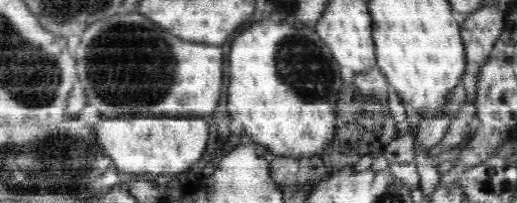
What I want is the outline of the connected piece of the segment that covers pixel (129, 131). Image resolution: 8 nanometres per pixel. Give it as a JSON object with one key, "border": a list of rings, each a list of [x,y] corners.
{"border":[[[200,116],[196,117],[120,117],[104,119],[97,124],[97,141],[102,141],[101,150],[113,158],[119,173],[156,174],[162,181],[164,173],[170,177],[189,169],[194,161],[202,157],[208,145],[208,123]]]}

